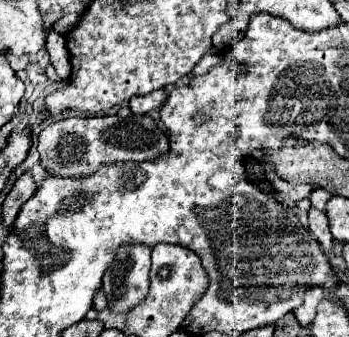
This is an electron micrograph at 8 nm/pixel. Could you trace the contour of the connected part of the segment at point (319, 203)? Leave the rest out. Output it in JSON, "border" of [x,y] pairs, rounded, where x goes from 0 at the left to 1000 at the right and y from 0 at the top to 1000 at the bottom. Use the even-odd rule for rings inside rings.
{"border":[[[903,561],[885,591],[891,591],[891,608],[897,608],[903,620],[920,620],[920,626],[926,626],[926,620],[931,620],[931,602],[937,602],[937,591],[943,591],[948,579],[954,579],[954,573],[937,567],[937,561]]]}

